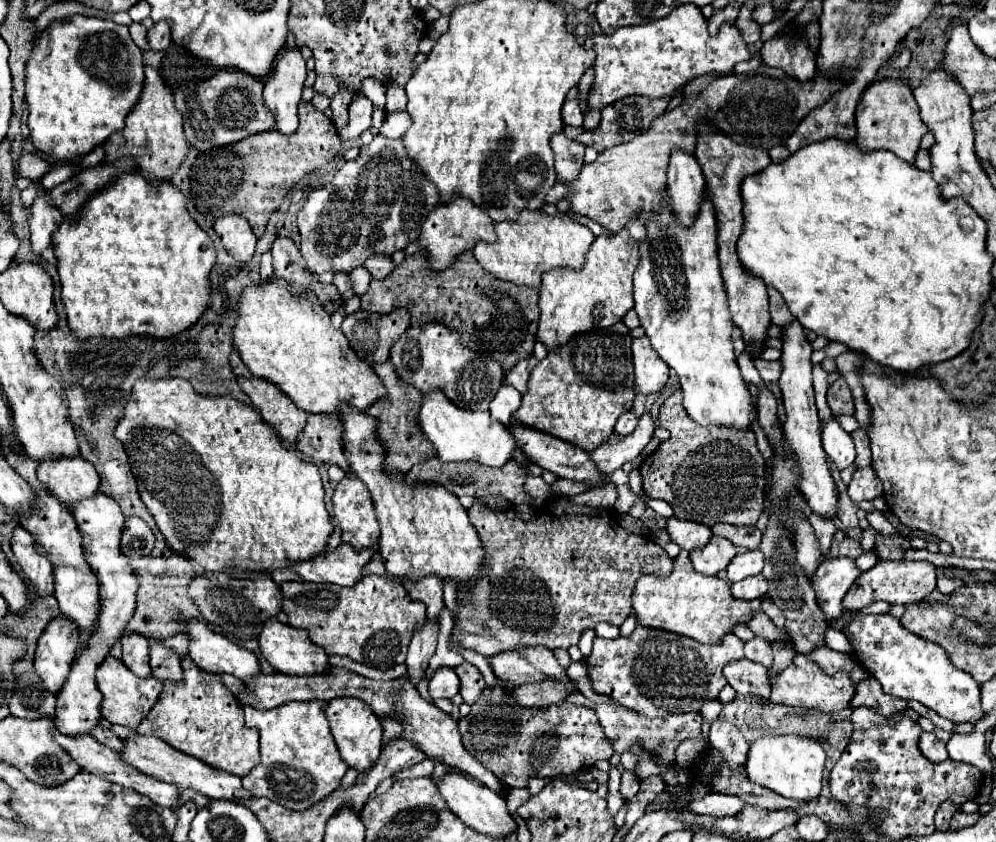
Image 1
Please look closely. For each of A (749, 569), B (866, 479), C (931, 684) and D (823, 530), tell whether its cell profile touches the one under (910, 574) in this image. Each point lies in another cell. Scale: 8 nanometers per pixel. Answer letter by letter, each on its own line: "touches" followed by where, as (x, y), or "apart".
A: apart
B: apart
C: touches (851, 610)
D: apart

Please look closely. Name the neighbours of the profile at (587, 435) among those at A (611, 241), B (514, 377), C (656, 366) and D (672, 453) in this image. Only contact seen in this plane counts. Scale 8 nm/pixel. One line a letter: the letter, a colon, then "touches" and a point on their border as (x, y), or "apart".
A: touches (584, 331)
B: touches (528, 377)
C: touches (633, 367)
D: apart

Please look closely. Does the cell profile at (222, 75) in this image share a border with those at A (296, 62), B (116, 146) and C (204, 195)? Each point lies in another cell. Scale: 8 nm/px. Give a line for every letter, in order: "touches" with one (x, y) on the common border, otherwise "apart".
A: touches (265, 104)
B: touches (182, 119)
C: touches (236, 142)

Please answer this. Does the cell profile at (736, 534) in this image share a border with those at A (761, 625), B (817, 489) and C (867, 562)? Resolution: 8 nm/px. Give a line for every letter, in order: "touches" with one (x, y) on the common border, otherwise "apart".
A: apart
B: apart
C: apart

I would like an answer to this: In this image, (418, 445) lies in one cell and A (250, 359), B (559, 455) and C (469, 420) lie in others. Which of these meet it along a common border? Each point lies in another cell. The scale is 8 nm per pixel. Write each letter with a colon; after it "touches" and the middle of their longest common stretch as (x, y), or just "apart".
A: touches (381, 385)
B: apart
C: touches (420, 429)

